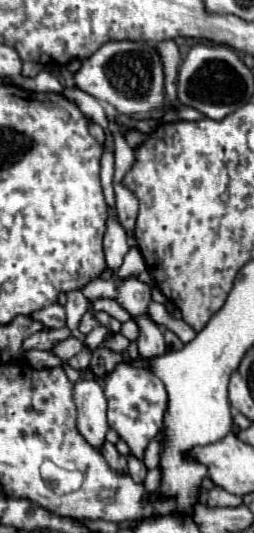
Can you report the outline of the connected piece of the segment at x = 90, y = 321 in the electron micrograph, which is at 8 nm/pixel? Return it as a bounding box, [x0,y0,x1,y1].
[79,311,121,335]

